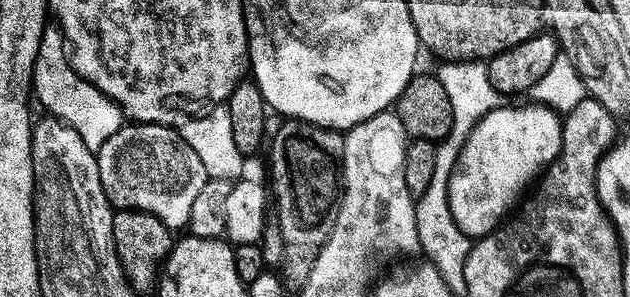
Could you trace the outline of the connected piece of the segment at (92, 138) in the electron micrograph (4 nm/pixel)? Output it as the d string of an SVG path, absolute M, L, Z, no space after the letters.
M57 26L47 27L42 33L40 50L34 63L33 95L46 107L49 115L64 118L65 123L76 130L87 149L97 150L124 126L124 113L96 86L92 86L70 65L66 41Z

